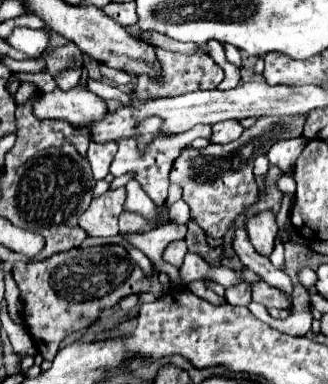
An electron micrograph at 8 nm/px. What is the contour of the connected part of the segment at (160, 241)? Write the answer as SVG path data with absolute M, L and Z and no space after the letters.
M166 223L164 227L152 229L150 233L136 233L134 237L128 235L126 237L136 249L140 249L162 273L166 273L170 277L172 285L182 283L178 277L178 269L172 265L166 265L162 261L162 251L166 249L166 245L170 245L172 241L178 239L186 239L186 225L176 225L176 223Z

